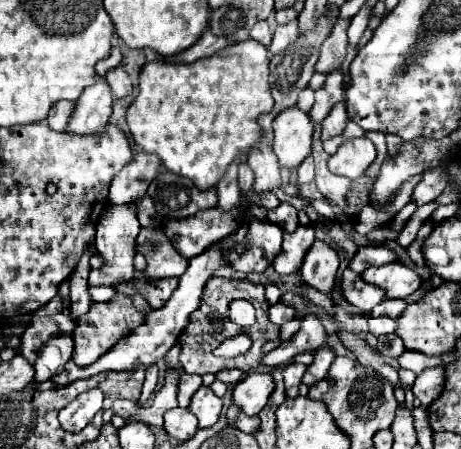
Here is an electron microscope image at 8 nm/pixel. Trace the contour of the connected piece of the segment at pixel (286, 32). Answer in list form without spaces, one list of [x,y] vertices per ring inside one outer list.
[[[295,20],[285,24],[285,26],[277,26],[275,34],[273,34],[273,40],[271,40],[271,46],[269,46],[269,52],[271,54],[279,54],[283,50],[287,50],[297,38],[297,32],[295,32]]]

